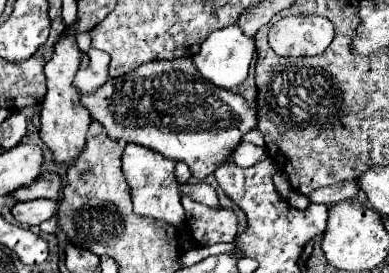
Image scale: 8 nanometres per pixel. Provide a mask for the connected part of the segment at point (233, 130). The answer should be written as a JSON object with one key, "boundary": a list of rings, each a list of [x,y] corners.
{"boundary":[[[181,57],[175,61],[151,61],[141,65],[139,69],[125,73],[121,77],[109,79],[103,87],[99,87],[95,93],[83,95],[81,105],[89,109],[91,117],[97,119],[107,135],[113,141],[125,141],[125,143],[137,143],[143,147],[149,147],[169,159],[185,161],[191,169],[191,173],[197,179],[207,177],[215,171],[215,167],[221,161],[229,159],[229,151],[241,141],[241,137],[251,131],[257,125],[257,105],[247,103],[241,95],[219,89],[211,85],[211,81],[205,81],[195,67],[191,65],[191,59]]]}

